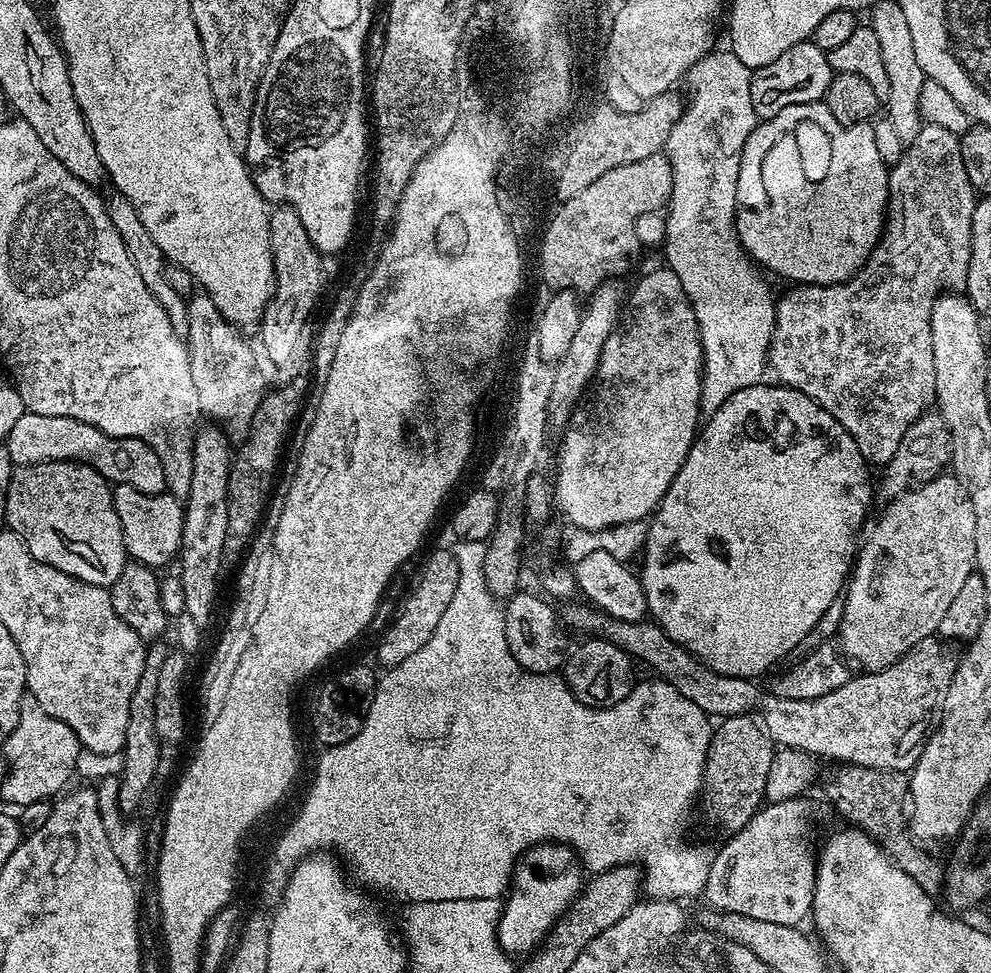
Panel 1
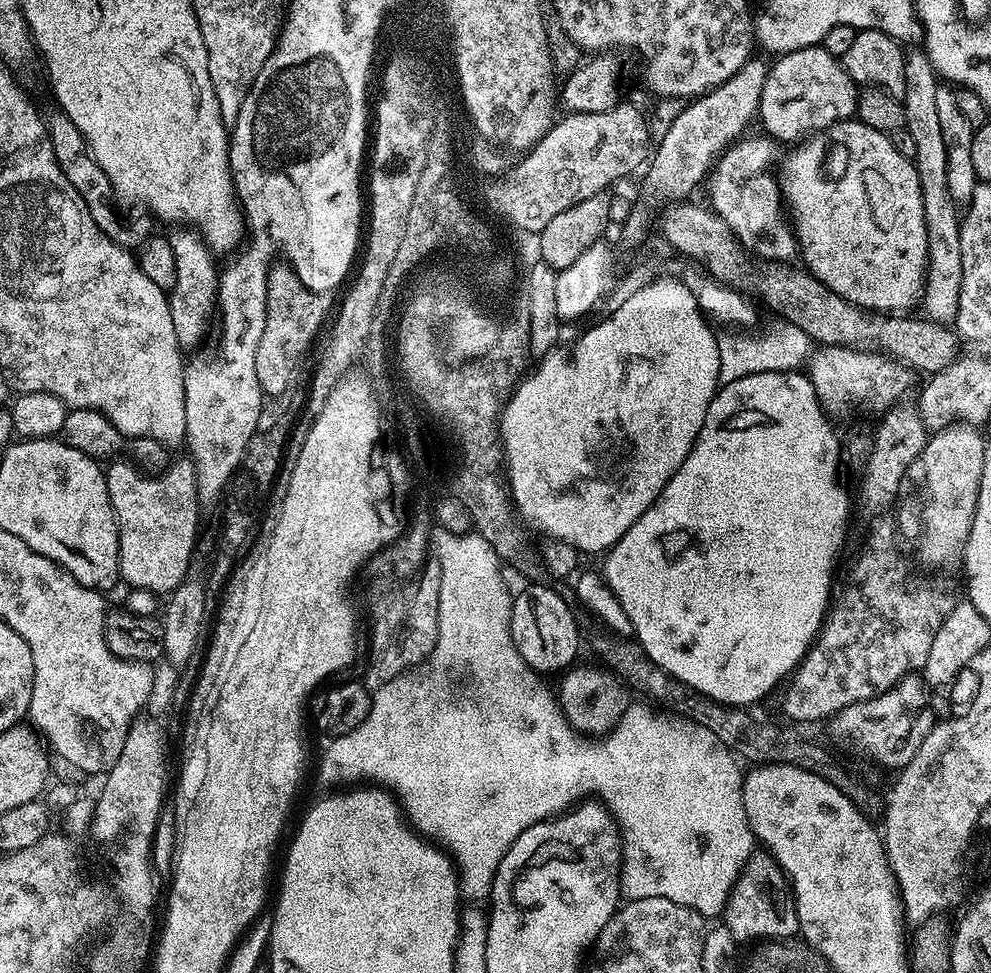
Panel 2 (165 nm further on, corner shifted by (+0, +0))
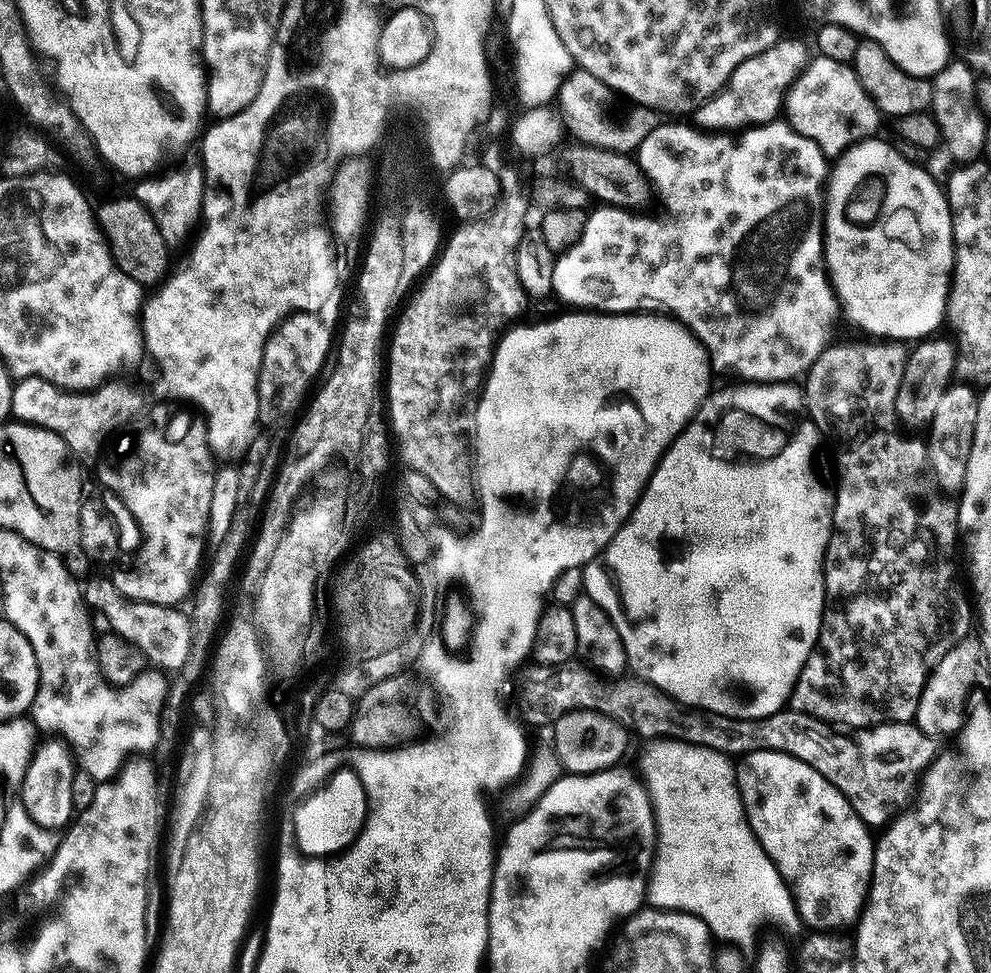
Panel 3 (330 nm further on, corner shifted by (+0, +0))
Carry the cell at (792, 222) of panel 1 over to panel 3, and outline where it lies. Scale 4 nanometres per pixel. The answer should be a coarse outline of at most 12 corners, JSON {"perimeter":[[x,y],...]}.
{"perimeter":[[881,138],[835,157],[824,267],[869,337],[946,320],[945,189]]}

